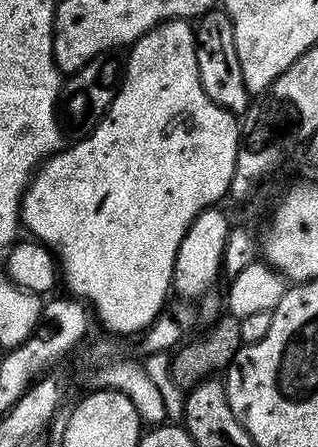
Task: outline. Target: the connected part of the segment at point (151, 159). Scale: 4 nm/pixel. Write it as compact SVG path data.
M177 18L175 20L165 20L163 24L157 24L156 27L149 30L145 36L140 37L135 44L131 45L130 51L127 53L126 63L122 73L122 83L116 89L116 96L112 99L112 105L108 107L104 117L100 119L100 123L87 133L83 138L75 141L76 145L73 148L65 147L63 150L56 153L55 156L49 156L39 168L36 169L33 177L28 182L28 188L24 191L24 197L20 199L20 218L23 227L29 228L31 235L40 243L45 244L47 248L52 249L57 261L58 272L62 277L62 284L69 288L71 295L81 302L87 302L90 305L91 311L100 319L100 324L108 332L113 332L116 336L132 336L143 333L144 329L149 328L165 311L164 299L170 296L172 292L172 275L174 274L174 258L178 254L178 246L182 246L182 238L186 238L186 230L190 230L190 226L194 222L194 218L198 218L198 214L202 214L202 210L219 205L220 199L223 196L227 197L230 193L230 182L234 178L234 162L238 158L238 146L240 145L240 130L241 125L238 123L237 117L233 113L226 111L222 106L218 106L214 102L210 102L210 98L206 94L206 90L202 90L202 82L198 78L198 62L196 61L196 34L193 25L187 19Z

